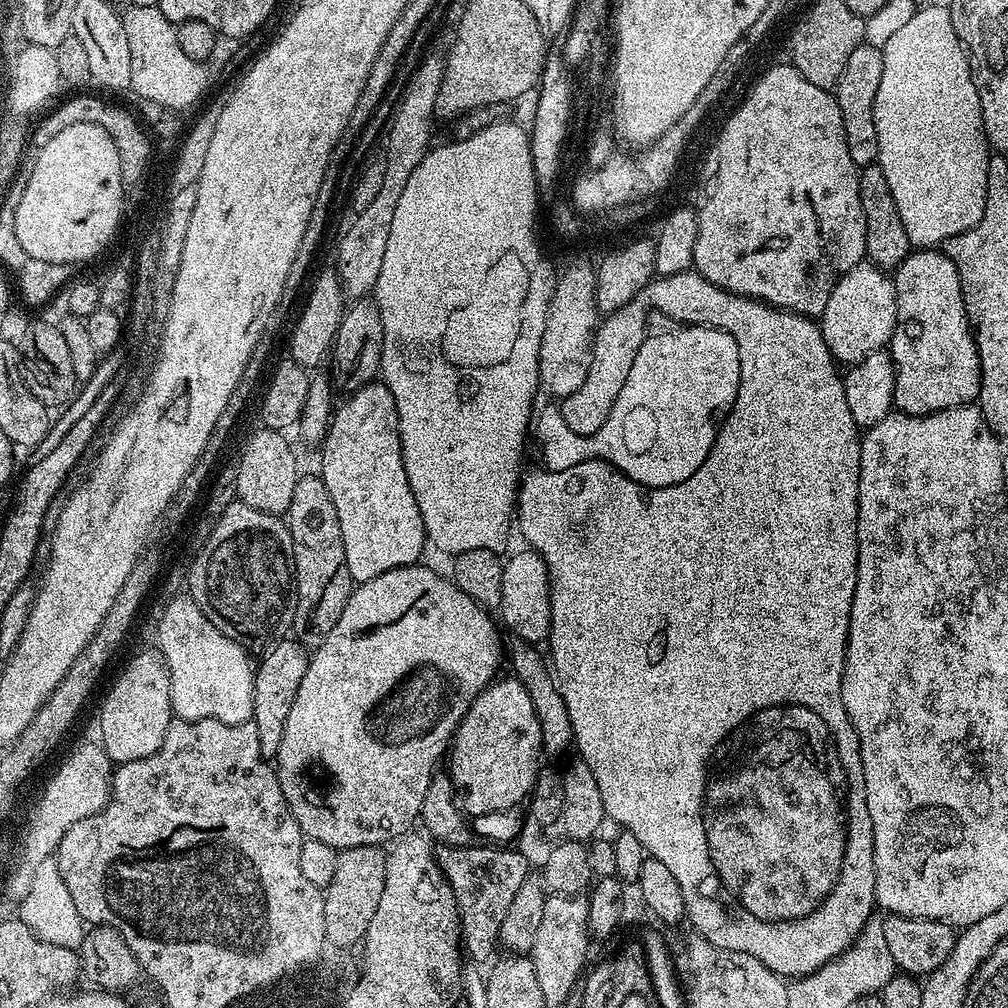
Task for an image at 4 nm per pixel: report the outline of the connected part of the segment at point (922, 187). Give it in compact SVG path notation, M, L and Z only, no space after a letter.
M928 4L917 7L914 18L906 22L883 46L882 82L878 82L878 94L874 94L874 130L878 130L878 163L882 174L886 174L886 183L890 186L890 194L894 194L894 206L898 206L898 218L902 218L902 226L906 226L906 238L910 238L913 249L932 250L943 245L944 241L954 238L954 234L962 234L974 226L982 218L986 210L986 170L990 145L988 135L982 122L982 106L978 102L978 90L974 86L972 71L968 65L968 56L960 45L958 34L952 22L952 9L940 4Z

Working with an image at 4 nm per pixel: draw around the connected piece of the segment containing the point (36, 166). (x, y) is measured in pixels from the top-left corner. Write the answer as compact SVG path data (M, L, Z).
M78 122L74 126L66 126L66 130L61 130L59 134L54 134L54 138L50 138L50 142L39 145L37 152L40 153L34 156L32 160L32 172L22 190L20 200L14 205L16 209L14 230L18 236L18 242L22 242L22 250L26 250L26 254L40 259L41 262L54 262L55 264L67 264L69 266L80 264L83 260L94 259L115 238L116 231L120 228L120 215L124 212L124 200L126 201L124 183L122 182L122 166L118 158L118 146L114 146L114 138L110 138L110 134L106 134L106 130L102 130L102 126L90 122Z

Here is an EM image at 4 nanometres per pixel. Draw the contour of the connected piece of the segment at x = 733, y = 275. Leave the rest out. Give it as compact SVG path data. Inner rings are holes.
M788 68L776 69L728 124L728 132L707 167L698 195L698 242L694 242L692 259L695 271L735 296L749 296L786 312L820 318L832 288L866 256L860 174L846 146L842 110L838 110L835 95L822 86L805 84Z

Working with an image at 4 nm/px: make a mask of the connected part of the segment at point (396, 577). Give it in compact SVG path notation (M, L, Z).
M417 562L386 570L386 574L378 574L378 578L370 578L365 584L356 584L346 602L346 610L342 610L342 618L338 618L326 642L322 642L322 646L311 653L306 674L302 677L302 686L298 686L294 706L290 706L290 715L286 718L286 730L282 730L282 746L278 746L278 754L274 757L276 777L282 786L282 794L307 839L326 842L326 846L343 850L371 844L384 846L405 835L415 825L412 823L420 820L426 790L438 768L436 763L443 752L445 755L449 751L456 728L472 705L473 695L482 686L497 679L496 667L500 664L500 658L502 660L502 632L493 613L467 596L447 575L444 576L427 568L424 562Z

